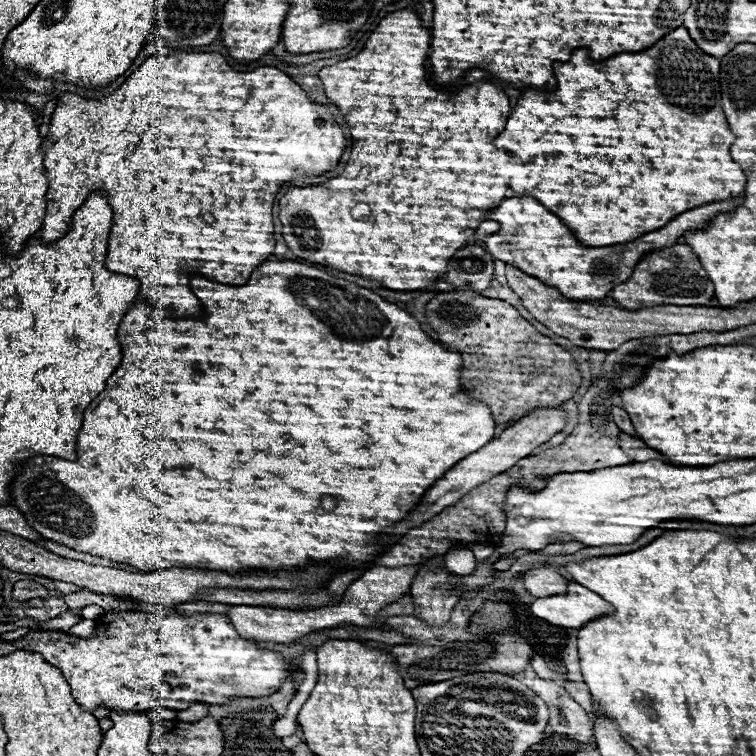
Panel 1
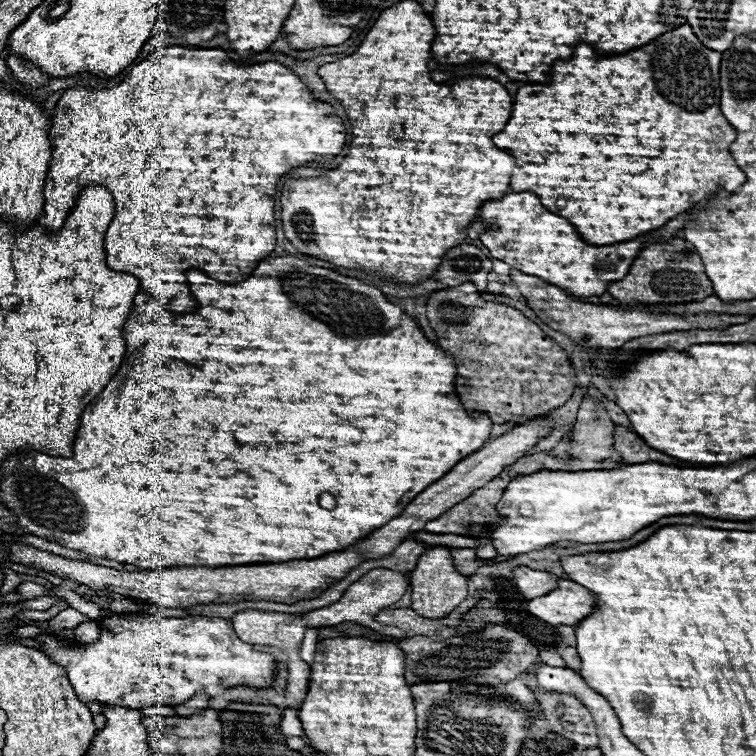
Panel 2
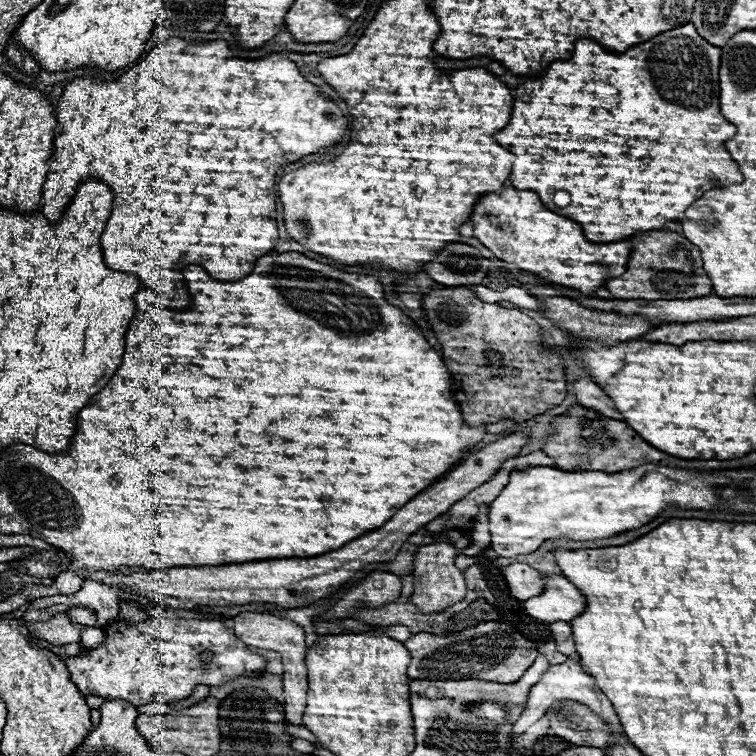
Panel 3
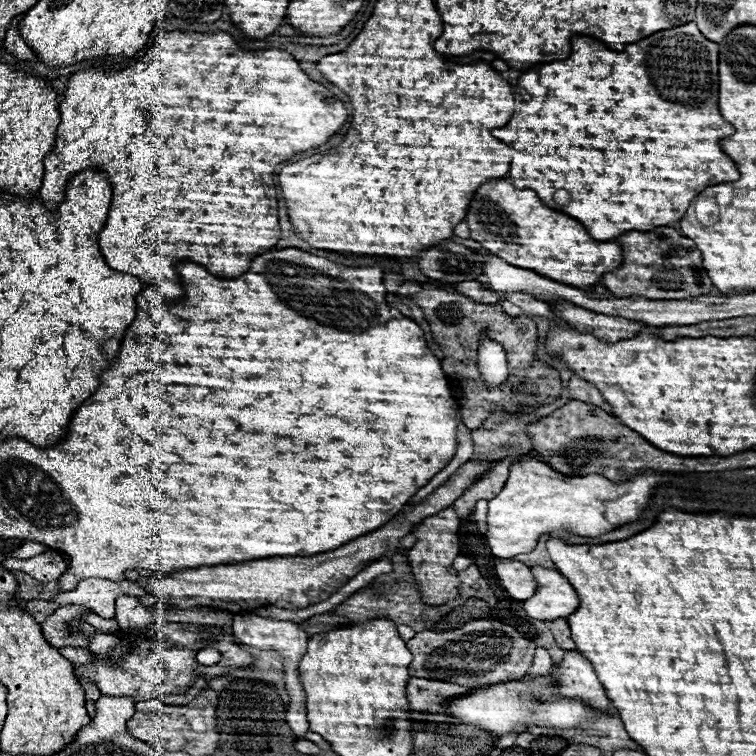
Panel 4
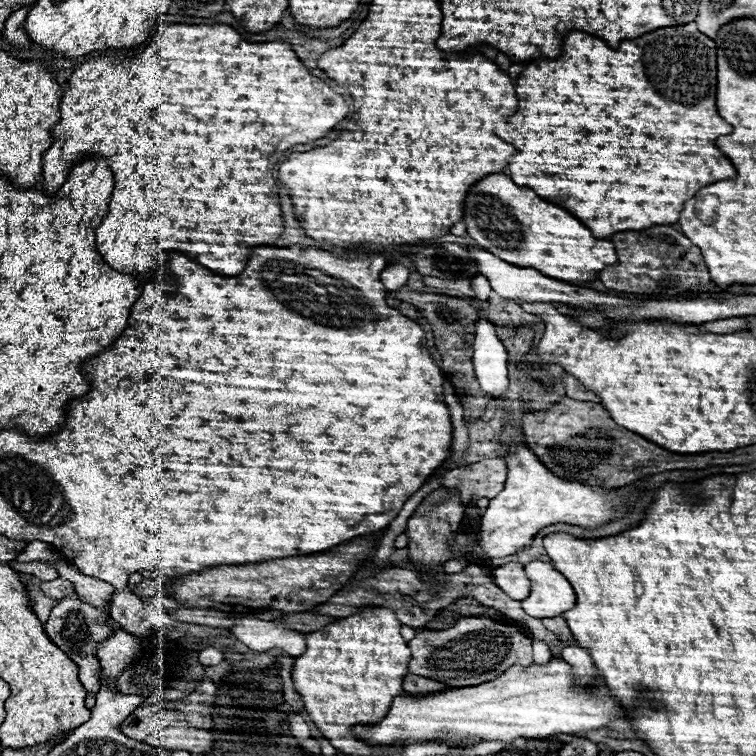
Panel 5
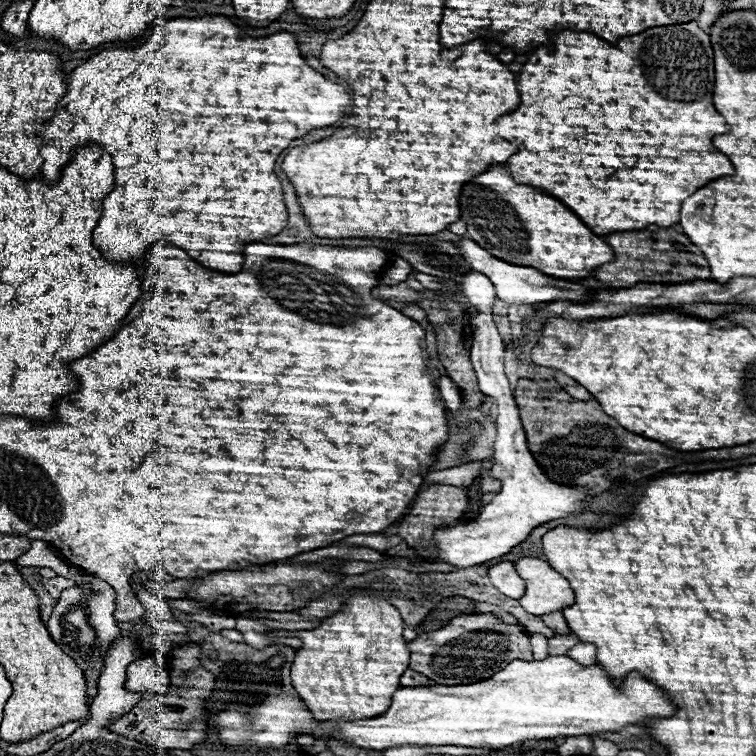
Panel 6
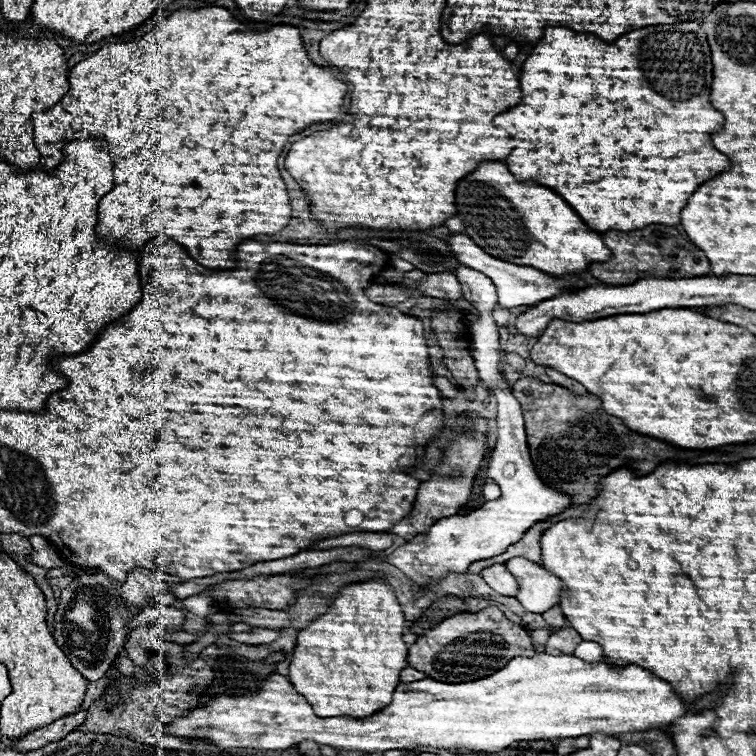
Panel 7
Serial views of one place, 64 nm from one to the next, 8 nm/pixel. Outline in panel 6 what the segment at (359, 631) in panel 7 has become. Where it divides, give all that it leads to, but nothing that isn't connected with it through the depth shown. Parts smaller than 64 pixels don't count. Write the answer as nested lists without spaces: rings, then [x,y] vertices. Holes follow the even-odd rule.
[[[362,592],[352,596],[342,612],[326,618],[314,630],[300,630],[296,636],[302,640],[302,648],[292,662],[292,686],[312,712],[314,720],[364,720],[364,716],[378,716],[388,710],[392,692],[400,686],[400,676],[408,670],[408,646],[402,638],[404,622],[400,612],[384,598]]]

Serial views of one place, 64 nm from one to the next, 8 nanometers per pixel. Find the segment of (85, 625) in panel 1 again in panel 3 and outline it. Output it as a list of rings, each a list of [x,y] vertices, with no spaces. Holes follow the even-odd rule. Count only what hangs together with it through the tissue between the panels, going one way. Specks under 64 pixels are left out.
[[[84,626],[84,632],[80,636],[80,644],[84,648],[96,648],[96,646],[102,644],[102,640],[104,640],[104,632],[100,628],[96,628],[96,626]]]

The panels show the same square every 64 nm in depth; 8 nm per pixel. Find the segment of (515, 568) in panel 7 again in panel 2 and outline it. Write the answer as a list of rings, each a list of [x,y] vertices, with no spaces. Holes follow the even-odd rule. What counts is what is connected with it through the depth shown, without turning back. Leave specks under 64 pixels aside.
[[[560,580],[558,588],[552,590],[546,596],[540,598],[532,598],[528,602],[528,612],[552,626],[576,626],[578,622],[582,622],[586,616],[590,616],[594,612],[594,608],[598,606],[596,596],[592,596],[592,592],[588,592],[584,586],[572,582],[572,580]]]

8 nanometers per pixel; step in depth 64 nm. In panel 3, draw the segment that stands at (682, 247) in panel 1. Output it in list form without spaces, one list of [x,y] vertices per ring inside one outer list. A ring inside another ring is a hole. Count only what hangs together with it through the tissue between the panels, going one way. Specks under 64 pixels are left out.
[[[654,230],[630,238],[634,250],[628,268],[620,278],[608,280],[606,288],[620,300],[690,300],[712,294],[712,282],[702,268],[700,250],[676,232]]]

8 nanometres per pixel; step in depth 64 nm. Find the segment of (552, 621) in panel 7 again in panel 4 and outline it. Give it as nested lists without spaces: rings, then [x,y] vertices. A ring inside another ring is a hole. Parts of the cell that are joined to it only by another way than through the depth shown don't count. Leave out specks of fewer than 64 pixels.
[[[554,620],[552,624],[546,624],[554,638],[556,638],[556,644],[562,648],[562,650],[574,650],[574,640],[570,638],[570,628],[568,628],[568,622],[566,620]]]

